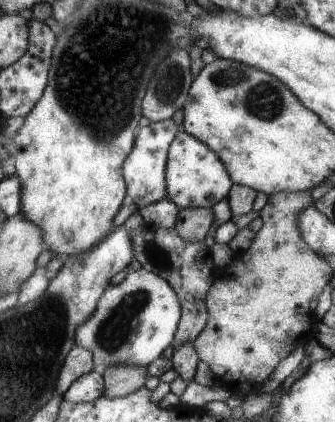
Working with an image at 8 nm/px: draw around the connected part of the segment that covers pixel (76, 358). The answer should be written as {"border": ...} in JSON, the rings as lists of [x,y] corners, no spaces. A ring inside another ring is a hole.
{"border":[[[76,345],[69,352],[60,373],[58,390],[61,395],[64,395],[77,379],[95,369],[98,369],[98,365],[94,353],[86,347]]]}

